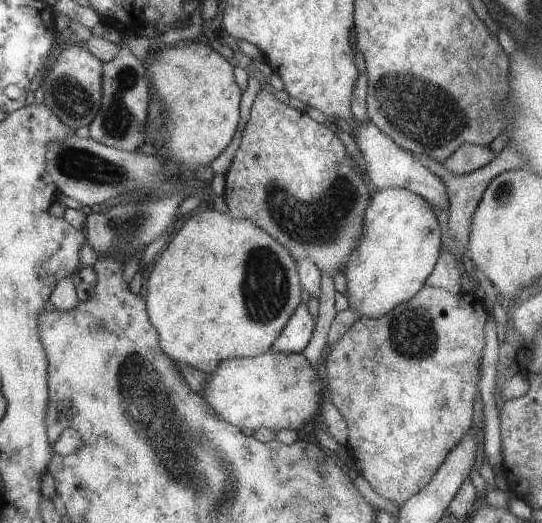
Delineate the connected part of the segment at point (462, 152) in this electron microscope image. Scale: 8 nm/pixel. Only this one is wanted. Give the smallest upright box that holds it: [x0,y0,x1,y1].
[442,143,493,175]

